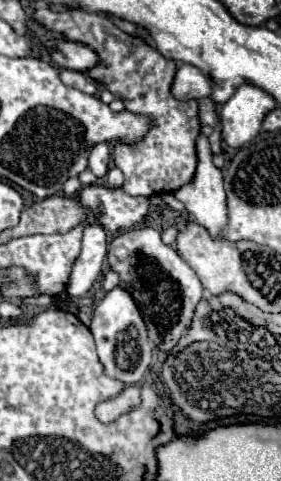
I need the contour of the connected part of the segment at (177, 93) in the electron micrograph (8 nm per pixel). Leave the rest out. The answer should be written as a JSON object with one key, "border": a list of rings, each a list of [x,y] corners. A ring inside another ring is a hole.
{"border":[[[181,65],[173,79],[173,97],[181,101],[189,99],[203,99],[209,97],[213,91],[213,83],[207,75],[203,75],[193,65]]]}

